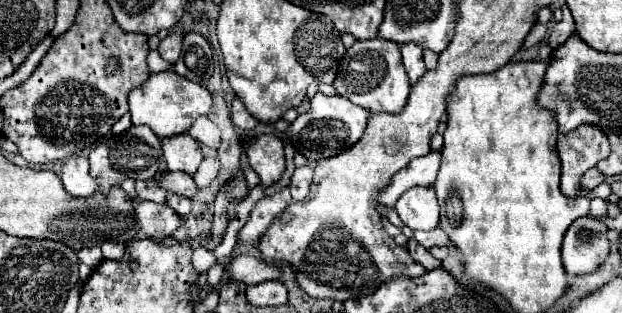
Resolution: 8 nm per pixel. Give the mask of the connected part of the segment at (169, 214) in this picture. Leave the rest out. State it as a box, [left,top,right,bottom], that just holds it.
[136,200,182,240]

